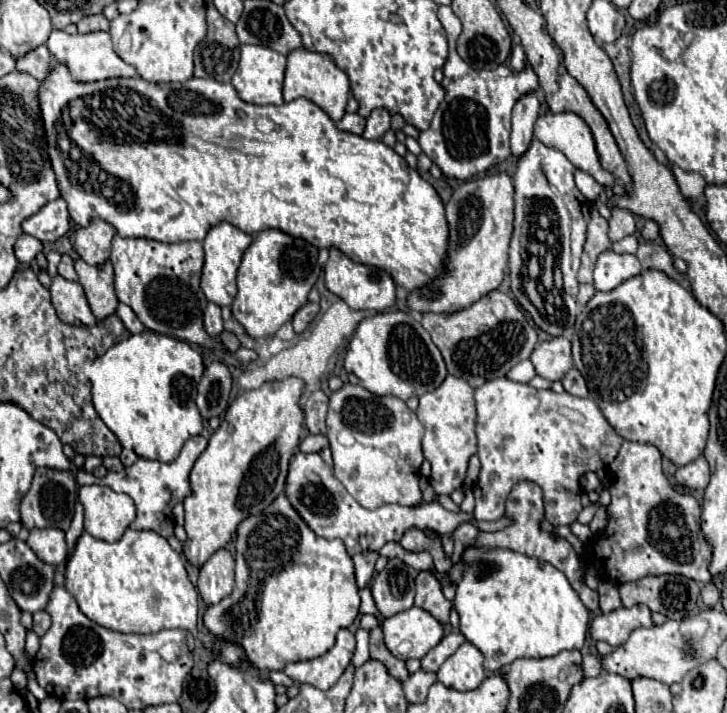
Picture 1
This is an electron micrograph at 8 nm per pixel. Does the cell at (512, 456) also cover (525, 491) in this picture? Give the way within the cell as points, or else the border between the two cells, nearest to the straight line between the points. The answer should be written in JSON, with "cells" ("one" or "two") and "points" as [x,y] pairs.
{"cells":"two","points":[[504,516],[506,498],[509,496],[511,489],[514,488],[516,484],[519,484],[519,481],[525,480],[536,483],[543,490],[545,520]]}

